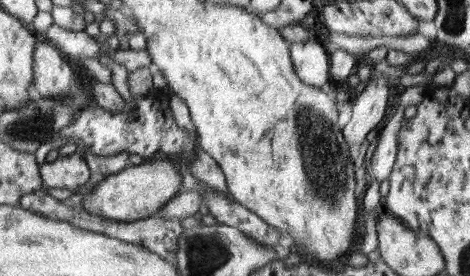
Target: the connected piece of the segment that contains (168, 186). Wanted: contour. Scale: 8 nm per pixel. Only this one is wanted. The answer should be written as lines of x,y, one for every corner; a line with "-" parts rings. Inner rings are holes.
146,159
137,166
127,165
121,171
101,178
90,193
85,194
83,210
105,219
133,222
158,215
173,195
179,193
182,182
180,162
171,159

